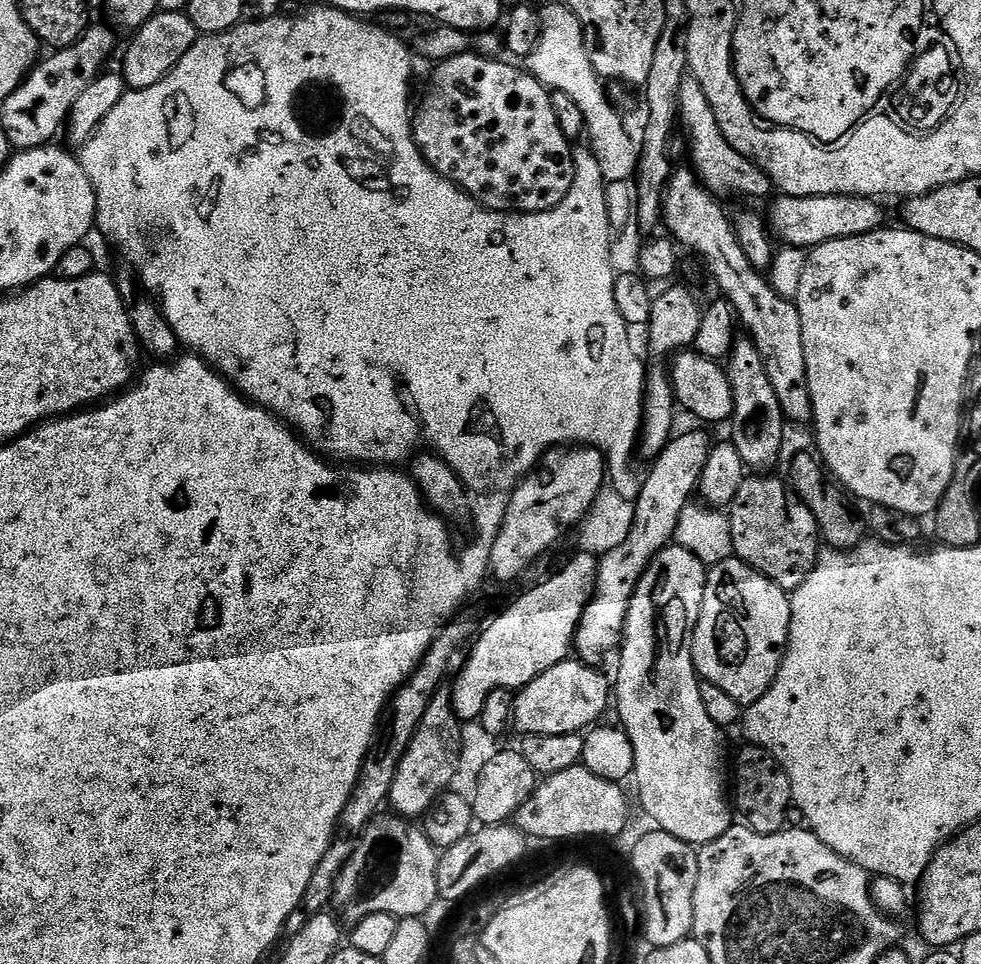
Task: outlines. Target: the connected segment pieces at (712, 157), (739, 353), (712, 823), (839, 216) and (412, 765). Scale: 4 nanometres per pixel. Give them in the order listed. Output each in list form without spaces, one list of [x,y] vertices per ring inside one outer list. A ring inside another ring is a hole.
[[[685,76],[680,87],[680,101],[678,103],[678,120],[686,131],[692,135],[692,161],[691,167],[700,177],[705,188],[717,198],[732,196],[741,192],[744,196],[764,198],[764,188],[774,188],[772,179],[769,178],[754,161],[747,160],[722,134],[718,122],[714,118],[714,110],[710,102],[706,102],[706,93],[702,86],[691,76]]]
[[[752,339],[736,340],[726,357],[726,371],[733,394],[730,441],[741,455],[745,469],[755,470],[760,474],[767,473],[775,469],[772,468],[775,464],[781,463],[782,430],[786,427],[786,421],[778,402],[778,394],[774,394],[774,386],[770,386],[762,354],[758,354],[756,343]]]
[[[666,547],[648,563],[630,598],[618,649],[620,669],[616,680],[614,676],[614,708],[620,711],[619,723],[633,744],[634,779],[640,791],[640,804],[659,831],[693,846],[714,842],[734,824],[730,796],[724,793],[724,772],[720,769],[722,729],[706,714],[706,706],[702,706],[702,681],[692,657],[692,631],[700,617],[707,581],[708,568],[686,548]]]
[[[780,194],[772,202],[772,209],[766,212],[771,235],[781,245],[789,248],[811,250],[827,240],[854,238],[877,232],[885,223],[884,212],[876,205],[879,203],[866,196],[785,196]]]
[[[441,690],[432,695],[430,706],[426,710],[426,714],[422,718],[422,722],[418,726],[418,730],[414,734],[414,738],[406,750],[402,762],[398,766],[398,774],[394,774],[394,786],[390,790],[388,798],[391,811],[395,813],[395,815],[405,818],[417,818],[416,816],[418,816],[418,818],[423,817],[425,813],[451,789],[452,779],[460,766],[461,725],[462,721],[458,719],[456,711],[452,709],[451,691]]]

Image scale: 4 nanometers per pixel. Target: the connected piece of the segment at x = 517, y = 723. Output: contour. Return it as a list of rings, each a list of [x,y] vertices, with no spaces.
[[[569,658],[550,666],[550,670],[538,674],[538,678],[515,693],[512,718],[514,728],[524,736],[574,734],[591,729],[607,708],[610,708],[609,677],[607,680],[591,663]]]

